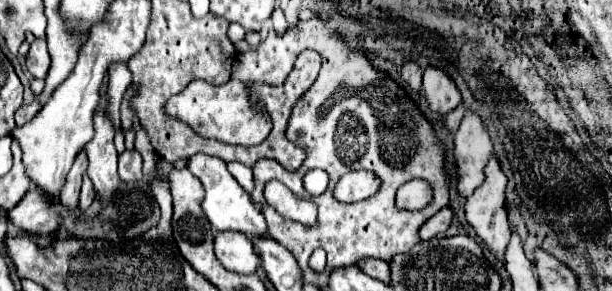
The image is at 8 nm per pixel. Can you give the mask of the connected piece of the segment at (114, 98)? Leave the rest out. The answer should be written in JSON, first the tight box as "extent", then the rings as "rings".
{"extent":[109,62,131,130],"rings":[[[115,62],[109,66],[109,114],[113,114],[113,124],[117,130],[119,126],[119,106],[121,98],[131,84],[131,70],[127,68],[127,62]]]}

